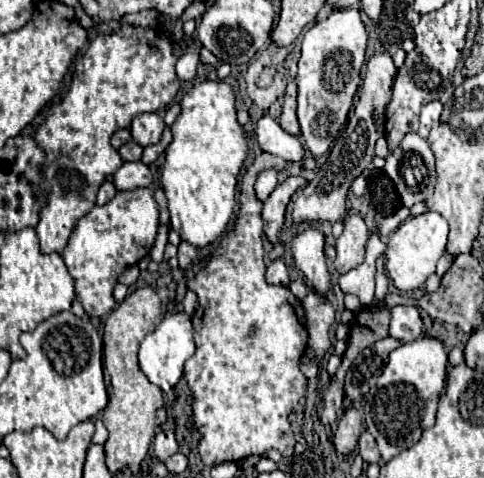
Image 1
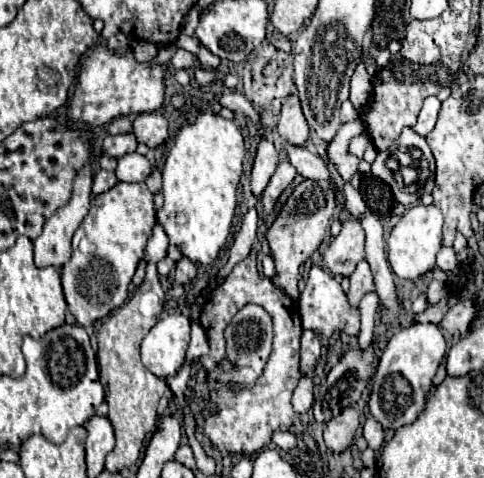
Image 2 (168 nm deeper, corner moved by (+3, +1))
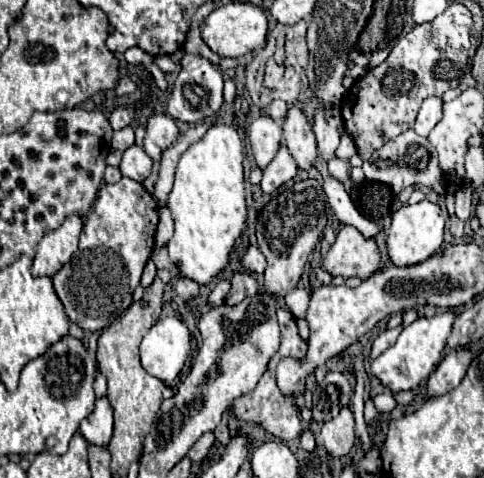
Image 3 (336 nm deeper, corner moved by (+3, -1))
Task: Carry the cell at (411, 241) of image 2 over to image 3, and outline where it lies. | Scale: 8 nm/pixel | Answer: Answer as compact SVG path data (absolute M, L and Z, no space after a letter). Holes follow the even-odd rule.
M421 200L417 204L405 204L401 206L391 220L389 232L387 232L387 252L395 266L413 266L429 256L433 256L443 242L443 230L445 230L445 212L439 204Z

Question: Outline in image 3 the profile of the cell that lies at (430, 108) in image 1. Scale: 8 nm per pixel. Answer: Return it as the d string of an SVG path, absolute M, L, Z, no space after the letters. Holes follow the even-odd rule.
M429 96L427 100L423 100L421 104L421 110L417 114L417 122L413 126L413 130L419 134L419 136L429 136L431 128L441 120L441 98L437 96Z

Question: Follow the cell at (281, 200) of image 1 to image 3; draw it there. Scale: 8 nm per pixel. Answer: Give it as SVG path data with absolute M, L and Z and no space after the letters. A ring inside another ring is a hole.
M281 144L277 156L271 160L271 164L263 170L263 180L261 180L261 188L263 192L273 192L279 186L283 186L287 180L291 180L297 174L297 164L293 160L293 156L287 152L287 146Z

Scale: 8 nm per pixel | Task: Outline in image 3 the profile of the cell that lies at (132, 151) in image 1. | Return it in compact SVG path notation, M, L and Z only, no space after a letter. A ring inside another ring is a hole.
M127 126L127 128L123 128L123 130L119 130L119 132L115 132L113 134L113 140L111 140L111 148L115 148L115 150L127 150L129 146L133 146L135 144L135 134L133 134L133 126Z

